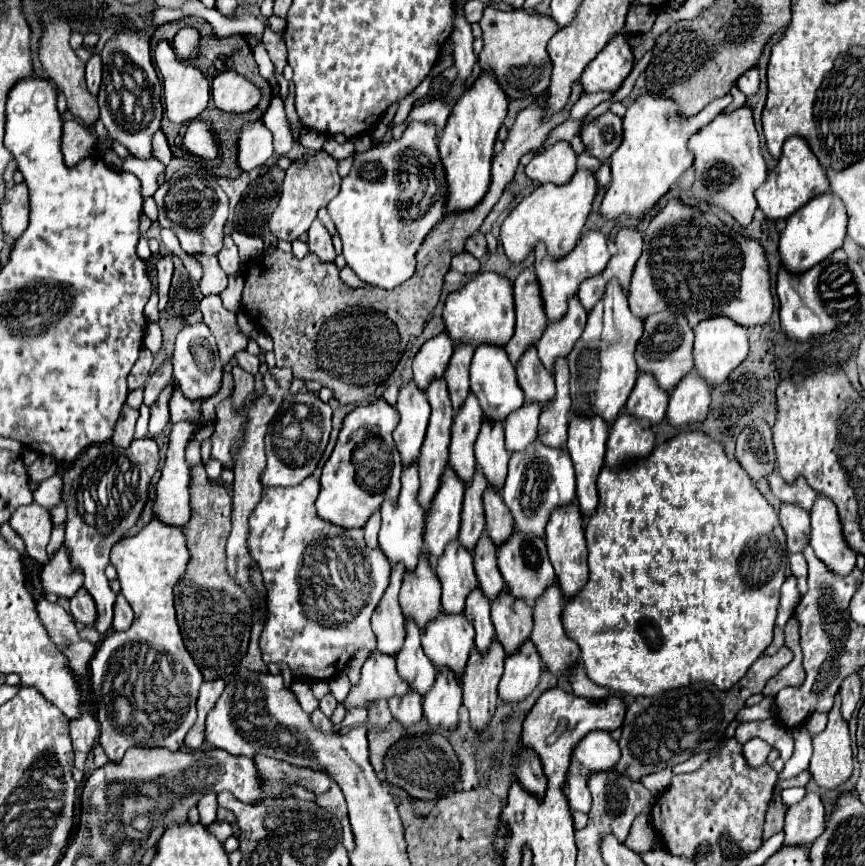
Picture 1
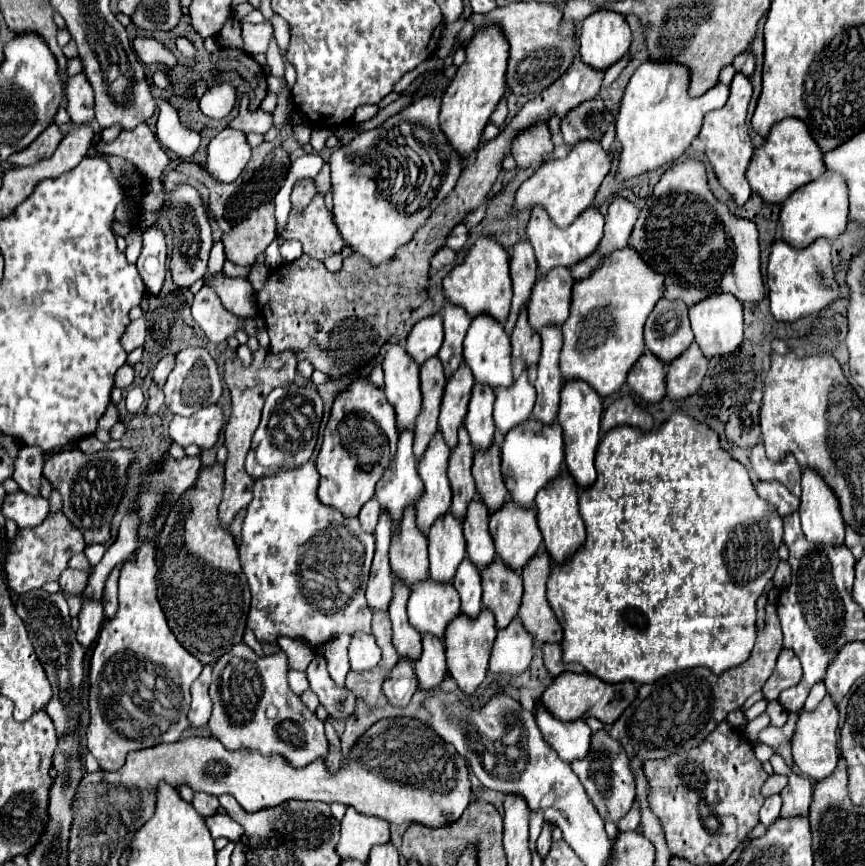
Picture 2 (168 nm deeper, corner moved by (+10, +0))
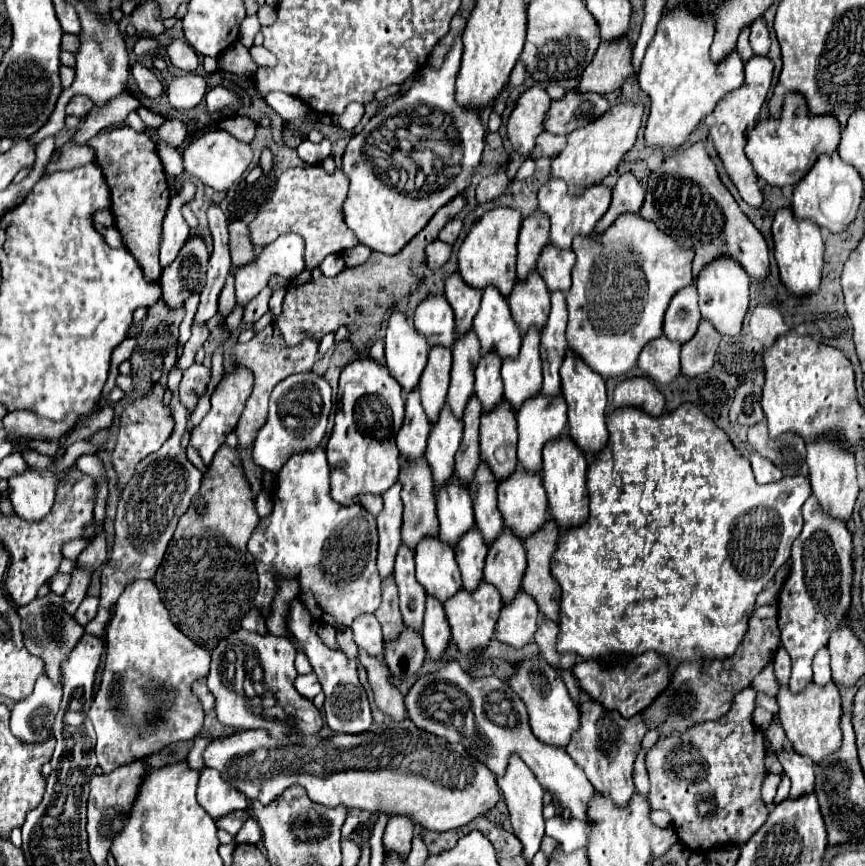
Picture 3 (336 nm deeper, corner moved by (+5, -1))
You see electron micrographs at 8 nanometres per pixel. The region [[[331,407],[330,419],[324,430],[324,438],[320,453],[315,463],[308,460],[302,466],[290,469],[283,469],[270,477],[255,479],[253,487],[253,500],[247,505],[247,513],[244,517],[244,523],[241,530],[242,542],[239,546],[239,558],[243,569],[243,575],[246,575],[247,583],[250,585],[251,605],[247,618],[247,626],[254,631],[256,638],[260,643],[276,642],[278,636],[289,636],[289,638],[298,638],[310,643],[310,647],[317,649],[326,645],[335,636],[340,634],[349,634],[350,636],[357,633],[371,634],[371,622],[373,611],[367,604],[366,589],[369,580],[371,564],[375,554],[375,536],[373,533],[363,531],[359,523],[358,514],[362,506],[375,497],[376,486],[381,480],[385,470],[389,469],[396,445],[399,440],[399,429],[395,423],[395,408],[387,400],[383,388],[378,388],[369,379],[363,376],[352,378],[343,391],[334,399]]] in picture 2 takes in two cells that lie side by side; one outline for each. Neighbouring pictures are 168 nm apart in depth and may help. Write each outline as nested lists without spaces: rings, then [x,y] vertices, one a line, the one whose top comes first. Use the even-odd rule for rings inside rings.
[[[363,376],[352,378],[333,403],[322,447],[315,460],[320,474],[318,499],[338,509],[343,516],[358,517],[362,506],[375,497],[376,486],[389,469],[395,453],[399,440],[395,408],[387,400],[383,388]]]
[[[308,460],[302,466],[278,471],[273,476],[255,479],[253,500],[247,505],[247,513],[243,519],[239,558],[243,575],[246,575],[251,591],[251,605],[247,618],[247,626],[254,631],[260,643],[273,643],[276,642],[278,636],[289,636],[289,638],[306,640],[306,642],[310,643],[311,648],[317,649],[318,647],[322,647],[322,645],[326,645],[328,641],[340,634],[353,636],[357,635],[357,633],[371,634],[372,632],[371,622],[373,611],[371,611],[370,606],[367,604],[366,589],[375,554],[375,536],[373,536],[373,533],[363,531],[361,523],[359,523],[359,518],[343,516],[338,509],[322,503],[318,499],[317,494],[319,481],[320,474],[317,466],[311,460]]]

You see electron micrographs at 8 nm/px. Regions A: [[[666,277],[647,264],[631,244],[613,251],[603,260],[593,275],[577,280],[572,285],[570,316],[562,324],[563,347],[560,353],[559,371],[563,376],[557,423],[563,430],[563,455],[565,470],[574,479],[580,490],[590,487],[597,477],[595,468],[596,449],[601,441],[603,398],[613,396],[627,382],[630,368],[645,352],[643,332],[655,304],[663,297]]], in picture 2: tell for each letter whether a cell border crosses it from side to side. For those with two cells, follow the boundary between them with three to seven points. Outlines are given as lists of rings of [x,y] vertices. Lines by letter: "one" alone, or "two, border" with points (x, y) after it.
A: two, border (564, 382), (570, 381), (573, 378), (579, 378), (586, 382), (602, 398)

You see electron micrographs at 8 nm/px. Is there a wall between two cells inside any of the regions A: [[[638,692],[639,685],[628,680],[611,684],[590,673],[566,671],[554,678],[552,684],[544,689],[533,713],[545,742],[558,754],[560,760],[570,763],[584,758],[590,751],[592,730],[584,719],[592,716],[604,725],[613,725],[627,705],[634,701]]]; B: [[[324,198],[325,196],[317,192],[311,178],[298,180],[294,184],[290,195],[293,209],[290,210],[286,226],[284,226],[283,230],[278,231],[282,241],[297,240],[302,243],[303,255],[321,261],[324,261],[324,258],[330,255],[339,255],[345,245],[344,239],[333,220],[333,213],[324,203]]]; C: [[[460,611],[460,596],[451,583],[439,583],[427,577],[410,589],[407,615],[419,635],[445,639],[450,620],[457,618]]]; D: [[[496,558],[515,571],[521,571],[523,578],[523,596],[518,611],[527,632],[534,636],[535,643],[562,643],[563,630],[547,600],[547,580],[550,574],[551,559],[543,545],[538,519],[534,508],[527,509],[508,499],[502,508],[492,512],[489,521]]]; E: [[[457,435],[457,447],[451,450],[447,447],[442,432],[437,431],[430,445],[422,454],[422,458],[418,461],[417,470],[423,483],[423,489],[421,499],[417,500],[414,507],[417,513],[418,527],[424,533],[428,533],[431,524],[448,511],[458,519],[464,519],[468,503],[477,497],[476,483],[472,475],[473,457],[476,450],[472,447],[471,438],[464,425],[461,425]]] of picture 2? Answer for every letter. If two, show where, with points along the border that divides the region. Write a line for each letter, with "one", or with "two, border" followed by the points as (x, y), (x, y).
A: two, border (539, 700), (551, 713), (564, 721), (577, 718), (583, 719)
B: two, border (317, 193), (304, 208), (293, 209)
C: one
D: two, border (543, 548), (523, 566), (521, 571)
E: two, border (452, 450), (447, 459), (446, 469), (447, 479), (451, 488), (450, 510)

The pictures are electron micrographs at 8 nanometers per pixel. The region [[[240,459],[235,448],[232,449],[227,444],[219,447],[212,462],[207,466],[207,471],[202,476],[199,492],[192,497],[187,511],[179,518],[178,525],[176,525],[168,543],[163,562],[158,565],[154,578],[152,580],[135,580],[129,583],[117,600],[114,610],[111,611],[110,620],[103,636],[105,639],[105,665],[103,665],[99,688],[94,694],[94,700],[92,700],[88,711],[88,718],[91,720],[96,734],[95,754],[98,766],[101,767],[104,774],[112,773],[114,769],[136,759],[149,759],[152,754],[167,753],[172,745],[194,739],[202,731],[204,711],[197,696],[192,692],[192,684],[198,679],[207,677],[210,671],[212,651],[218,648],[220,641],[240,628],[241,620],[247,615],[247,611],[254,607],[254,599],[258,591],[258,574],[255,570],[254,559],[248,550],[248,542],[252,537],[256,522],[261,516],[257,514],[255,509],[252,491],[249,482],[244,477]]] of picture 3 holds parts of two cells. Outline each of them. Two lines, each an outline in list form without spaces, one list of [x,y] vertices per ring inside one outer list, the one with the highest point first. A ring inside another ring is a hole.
[[[221,445],[207,466],[199,492],[192,497],[187,511],[179,518],[168,543],[166,553],[154,575],[163,604],[171,622],[196,645],[212,653],[219,642],[236,632],[247,611],[254,607],[258,591],[258,574],[254,559],[249,553],[248,542],[261,516],[257,514],[249,482],[244,477],[240,456],[235,448]]]
[[[153,579],[135,580],[127,585],[111,611],[103,637],[105,665],[88,711],[96,734],[95,754],[103,773],[112,773],[136,759],[149,759],[155,753],[167,753],[172,745],[199,735],[204,725],[204,711],[192,692],[192,684],[207,677],[212,654],[196,645],[171,622]]]

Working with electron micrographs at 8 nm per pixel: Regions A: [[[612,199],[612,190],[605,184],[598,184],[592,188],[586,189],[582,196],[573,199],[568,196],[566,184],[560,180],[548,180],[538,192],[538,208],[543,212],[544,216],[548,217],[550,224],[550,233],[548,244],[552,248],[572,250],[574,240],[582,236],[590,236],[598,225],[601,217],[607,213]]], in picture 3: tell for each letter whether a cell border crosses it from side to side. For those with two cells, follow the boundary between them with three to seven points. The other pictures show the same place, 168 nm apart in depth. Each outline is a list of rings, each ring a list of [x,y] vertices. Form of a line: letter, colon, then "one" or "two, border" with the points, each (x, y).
A: one

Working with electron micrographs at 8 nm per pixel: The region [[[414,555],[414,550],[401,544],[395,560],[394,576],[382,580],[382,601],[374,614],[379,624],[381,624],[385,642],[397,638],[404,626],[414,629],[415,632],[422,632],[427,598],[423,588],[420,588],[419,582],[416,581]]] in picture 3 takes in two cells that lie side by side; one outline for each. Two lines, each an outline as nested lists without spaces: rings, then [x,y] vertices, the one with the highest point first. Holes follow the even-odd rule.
[[[401,544],[395,560],[394,579],[404,626],[422,632],[427,598],[416,581],[414,555],[414,550]]]
[[[394,576],[382,580],[382,601],[374,614],[379,624],[381,624],[383,640],[388,642],[397,638],[404,624]]]

